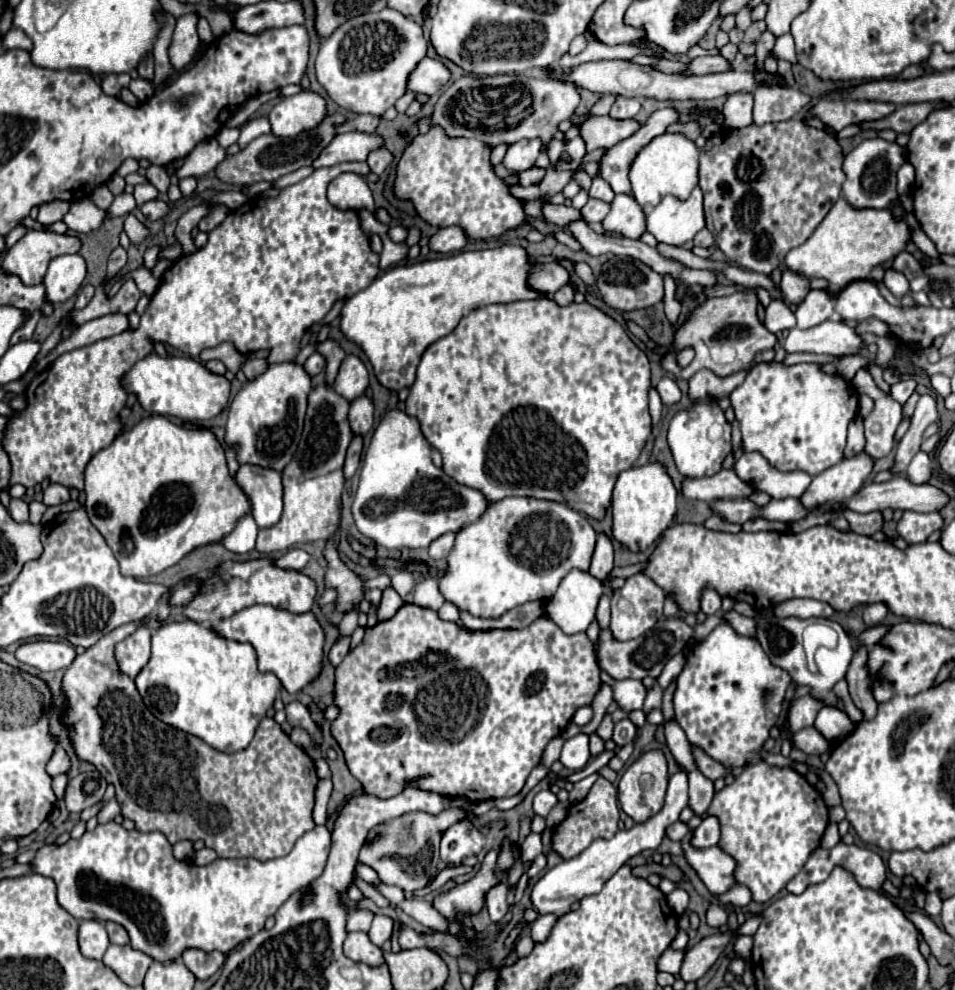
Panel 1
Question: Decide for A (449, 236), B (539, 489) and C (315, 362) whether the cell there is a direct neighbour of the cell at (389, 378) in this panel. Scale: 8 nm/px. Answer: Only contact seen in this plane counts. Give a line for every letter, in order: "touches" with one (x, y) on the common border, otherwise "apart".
A: touches (457, 251)
B: touches (459, 322)
C: apart

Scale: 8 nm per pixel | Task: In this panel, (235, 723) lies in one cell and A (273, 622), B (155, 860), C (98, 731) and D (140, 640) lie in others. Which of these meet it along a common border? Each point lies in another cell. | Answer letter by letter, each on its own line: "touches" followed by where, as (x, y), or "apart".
A: touches (255, 652)
B: apart
C: touches (188, 732)
D: touches (149, 657)

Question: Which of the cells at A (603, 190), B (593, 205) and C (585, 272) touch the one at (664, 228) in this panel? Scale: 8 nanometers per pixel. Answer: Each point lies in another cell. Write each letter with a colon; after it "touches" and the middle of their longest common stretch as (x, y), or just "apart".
A: apart
B: apart
C: apart

